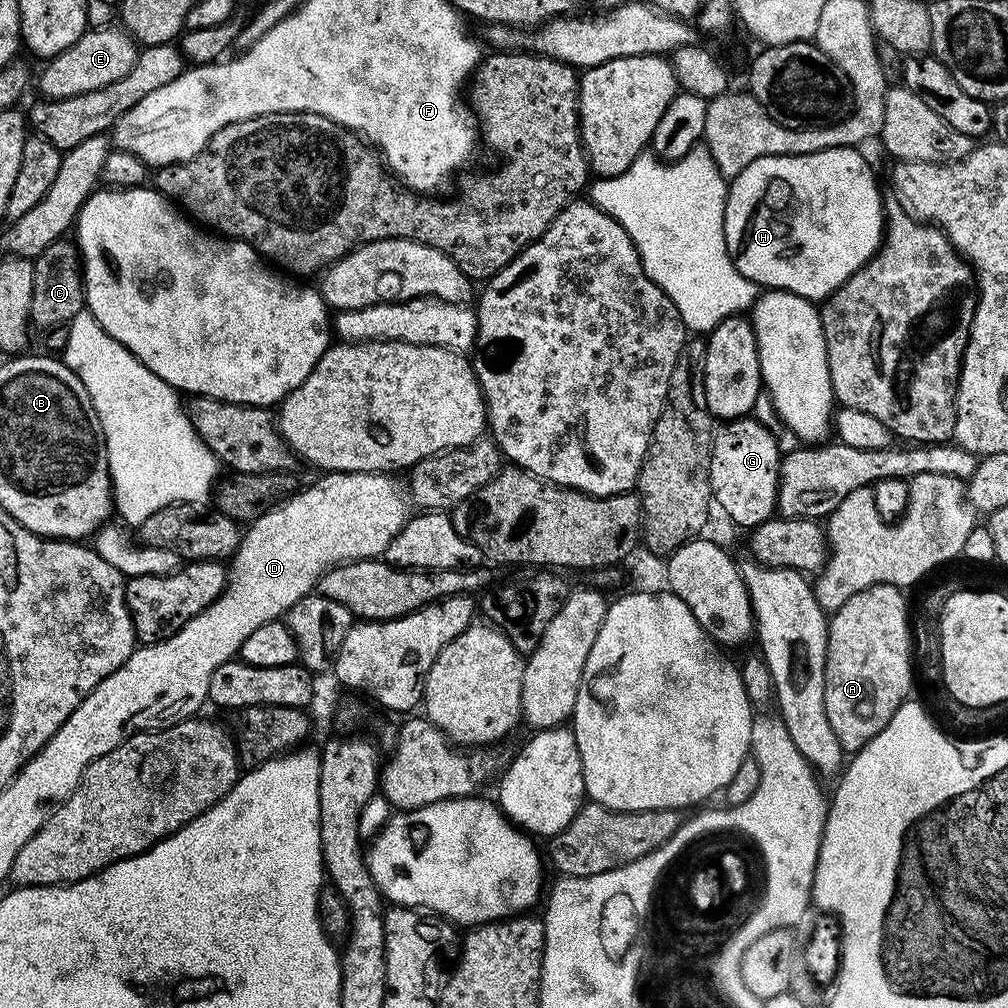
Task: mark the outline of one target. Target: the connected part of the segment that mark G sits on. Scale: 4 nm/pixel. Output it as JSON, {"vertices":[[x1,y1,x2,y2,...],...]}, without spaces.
{"vertices":[[753,418,721,423,715,429,709,478,715,507,725,512,744,530,773,519,777,511,776,495,780,485,782,447,778,436]]}

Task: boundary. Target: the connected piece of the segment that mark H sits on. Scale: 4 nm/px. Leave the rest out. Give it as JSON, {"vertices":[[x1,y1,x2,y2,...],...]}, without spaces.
{"vertices":[[859,147,827,148,814,154,802,154,801,156,763,156,746,170,742,170,737,176,731,177,728,185,728,197,726,198,726,210,724,211,724,233,726,234,726,246,732,255,734,266,747,280,752,280,764,290,779,290,788,293,789,296,800,296,806,302,823,302,836,292,853,274,872,259,879,250,884,239,886,227,886,204,880,201,880,188,876,185,876,176,868,165,866,157,860,153]]}

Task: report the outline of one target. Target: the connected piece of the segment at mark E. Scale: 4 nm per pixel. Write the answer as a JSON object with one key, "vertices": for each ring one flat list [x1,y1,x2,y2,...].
{"vertices":[[105,26,102,28,92,28,84,32,82,38,78,38,78,42,74,42,74,46,70,46,70,50,62,50,62,54,51,57,47,61,48,64,44,68,44,73,39,73,38,88,40,88,45,97,49,100,61,100,62,98,74,98,74,94,90,94,90,90,102,90,106,86,110,86,110,82,118,82,118,78,126,78,126,74,130,74,130,70,134,66,138,55,138,45,123,27]]}

